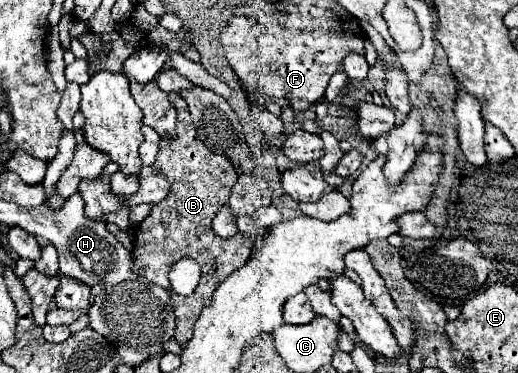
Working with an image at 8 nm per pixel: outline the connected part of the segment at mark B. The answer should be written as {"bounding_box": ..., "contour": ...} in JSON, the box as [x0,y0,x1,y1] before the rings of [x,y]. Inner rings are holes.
{"bounding_box":[131,94,265,346],"contour":[[[169,94],[169,98],[177,106],[177,138],[161,146],[153,166],[157,172],[163,172],[169,178],[171,194],[151,210],[151,214],[141,222],[141,226],[137,226],[131,270],[133,274],[143,276],[169,292],[171,306],[175,312],[175,340],[181,346],[187,346],[187,342],[191,340],[193,324],[197,322],[201,310],[211,304],[215,288],[233,270],[241,268],[243,262],[247,262],[247,258],[251,258],[257,240],[265,230],[257,228],[253,234],[235,234],[227,240],[219,238],[213,232],[211,220],[227,204],[227,198],[231,196],[231,188],[237,182],[239,174],[225,156],[213,154],[199,140],[199,134],[189,118],[187,102],[177,94]],[[181,258],[193,258],[201,266],[201,282],[191,296],[175,294],[167,280],[169,268]]]}

